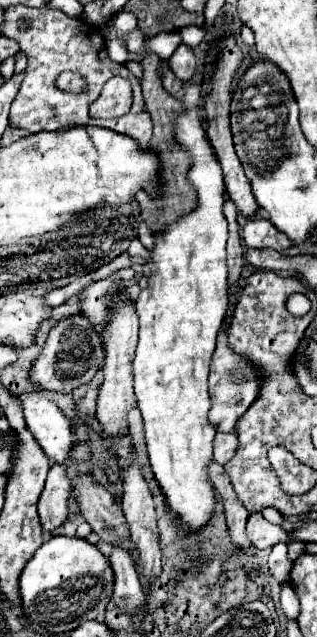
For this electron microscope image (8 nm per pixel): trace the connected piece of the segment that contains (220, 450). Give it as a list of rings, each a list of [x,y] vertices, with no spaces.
[[[218,432],[214,438],[214,460],[218,464],[226,464],[234,456],[236,446],[238,446],[236,432],[228,432],[228,434]]]

